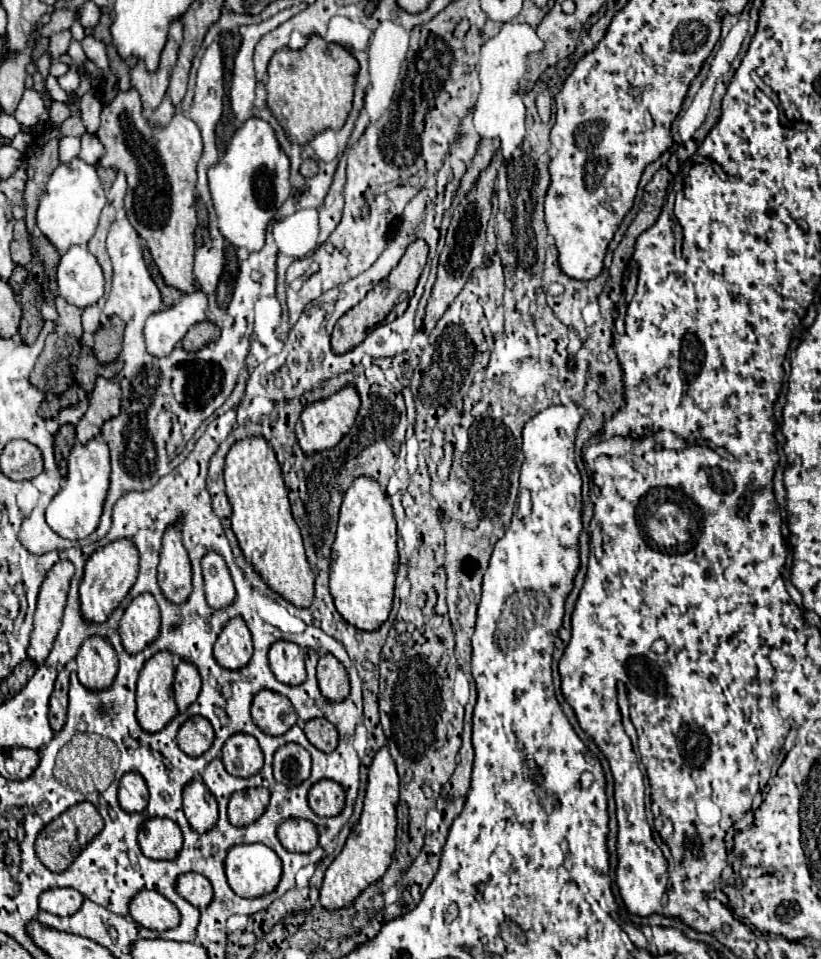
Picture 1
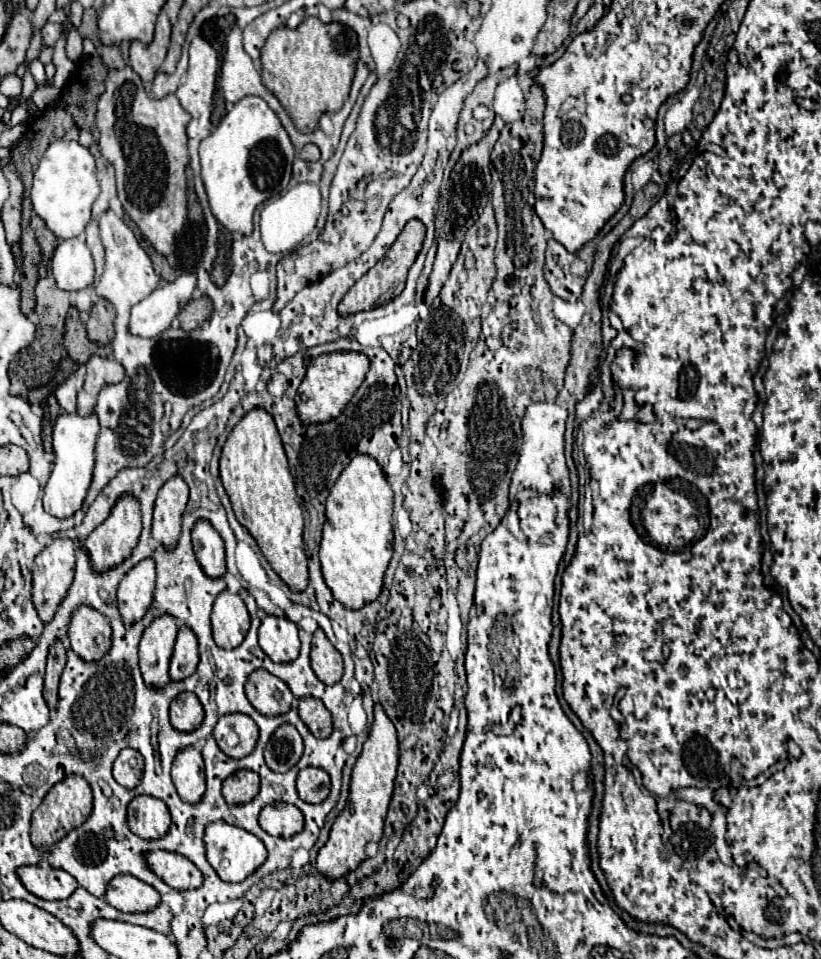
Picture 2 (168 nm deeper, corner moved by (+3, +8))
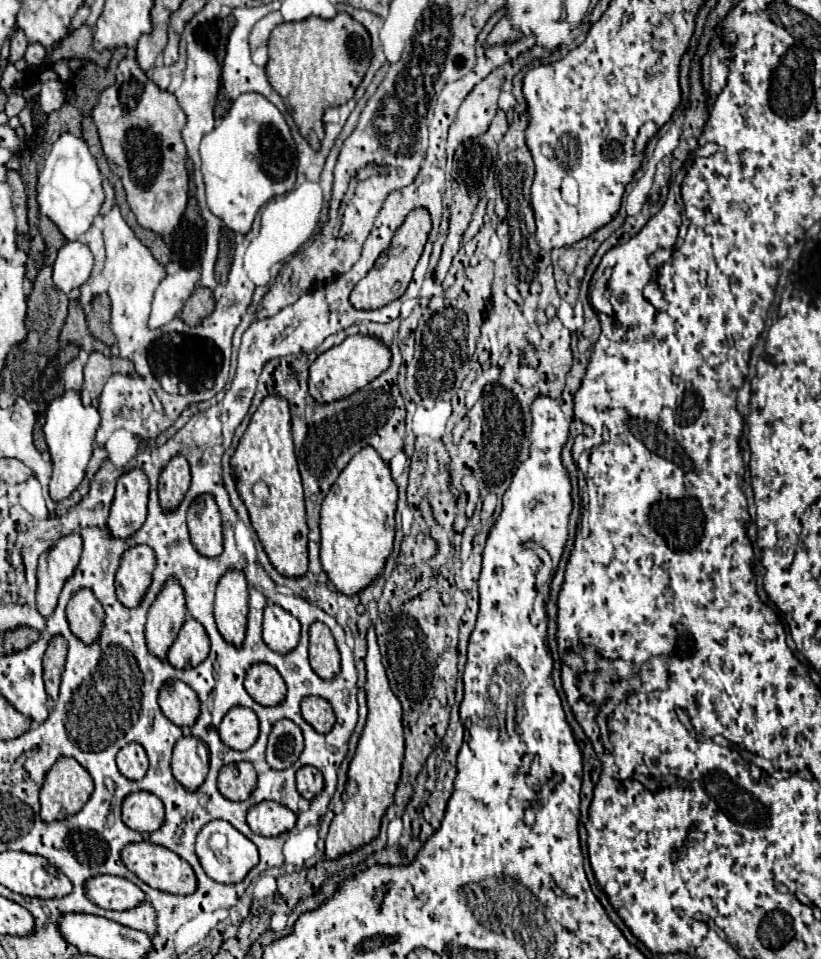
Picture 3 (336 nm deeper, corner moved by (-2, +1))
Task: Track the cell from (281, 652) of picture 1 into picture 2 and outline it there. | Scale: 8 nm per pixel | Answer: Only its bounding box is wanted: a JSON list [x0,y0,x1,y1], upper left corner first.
[259,616,299,662]

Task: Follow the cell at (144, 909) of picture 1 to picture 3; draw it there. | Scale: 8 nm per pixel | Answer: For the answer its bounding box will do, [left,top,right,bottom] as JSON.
[86,875,146,911]

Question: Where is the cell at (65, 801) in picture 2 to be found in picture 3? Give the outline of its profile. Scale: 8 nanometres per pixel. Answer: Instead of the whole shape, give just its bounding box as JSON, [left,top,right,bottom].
[40,757,94,823]

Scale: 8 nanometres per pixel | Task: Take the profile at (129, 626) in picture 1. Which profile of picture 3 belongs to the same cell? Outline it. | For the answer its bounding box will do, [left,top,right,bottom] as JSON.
[116,545,156,607]

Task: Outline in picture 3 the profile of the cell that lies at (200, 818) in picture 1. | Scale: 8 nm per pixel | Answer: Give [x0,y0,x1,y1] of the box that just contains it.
[172,735,208,791]

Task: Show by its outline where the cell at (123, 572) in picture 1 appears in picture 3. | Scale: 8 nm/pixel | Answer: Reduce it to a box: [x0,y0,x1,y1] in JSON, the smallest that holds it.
[108,469,148,539]

